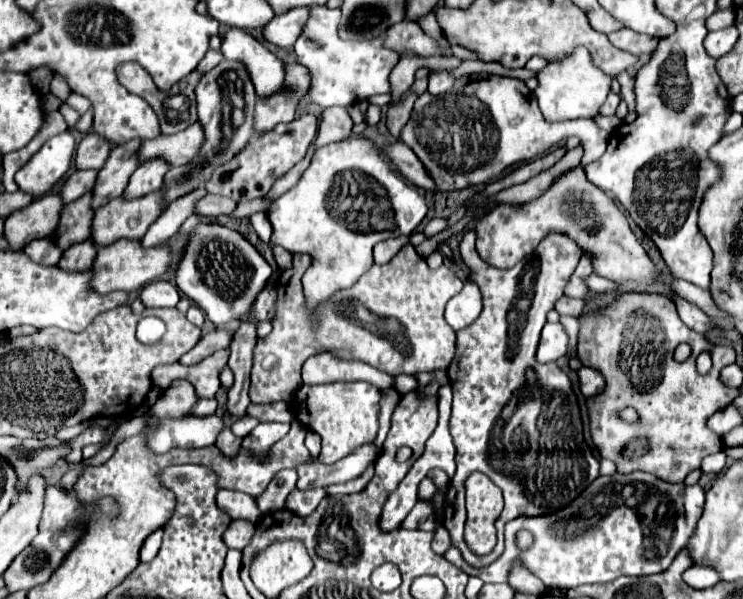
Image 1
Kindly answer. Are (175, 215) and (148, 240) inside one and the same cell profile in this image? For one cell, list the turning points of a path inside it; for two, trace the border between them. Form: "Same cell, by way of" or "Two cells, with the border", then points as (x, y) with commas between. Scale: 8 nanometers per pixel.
Same cell, by way of (161, 229)

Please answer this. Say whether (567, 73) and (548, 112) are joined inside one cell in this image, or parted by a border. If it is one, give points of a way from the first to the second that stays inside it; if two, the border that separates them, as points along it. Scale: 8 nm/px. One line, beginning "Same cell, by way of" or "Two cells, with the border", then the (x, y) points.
Same cell, by way of (551, 93)

